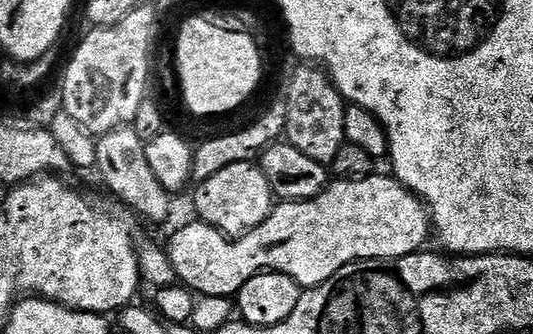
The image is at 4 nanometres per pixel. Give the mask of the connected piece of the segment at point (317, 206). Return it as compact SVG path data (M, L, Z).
M389 174L334 179L325 187L323 194L313 200L278 203L258 228L236 238L226 236L209 224L192 223L170 238L167 251L178 281L198 297L236 297L237 291L261 272L282 272L295 278L302 289L308 290L327 282L327 278L356 260L394 260L420 252L426 247L425 239L431 236L431 217L424 202Z

